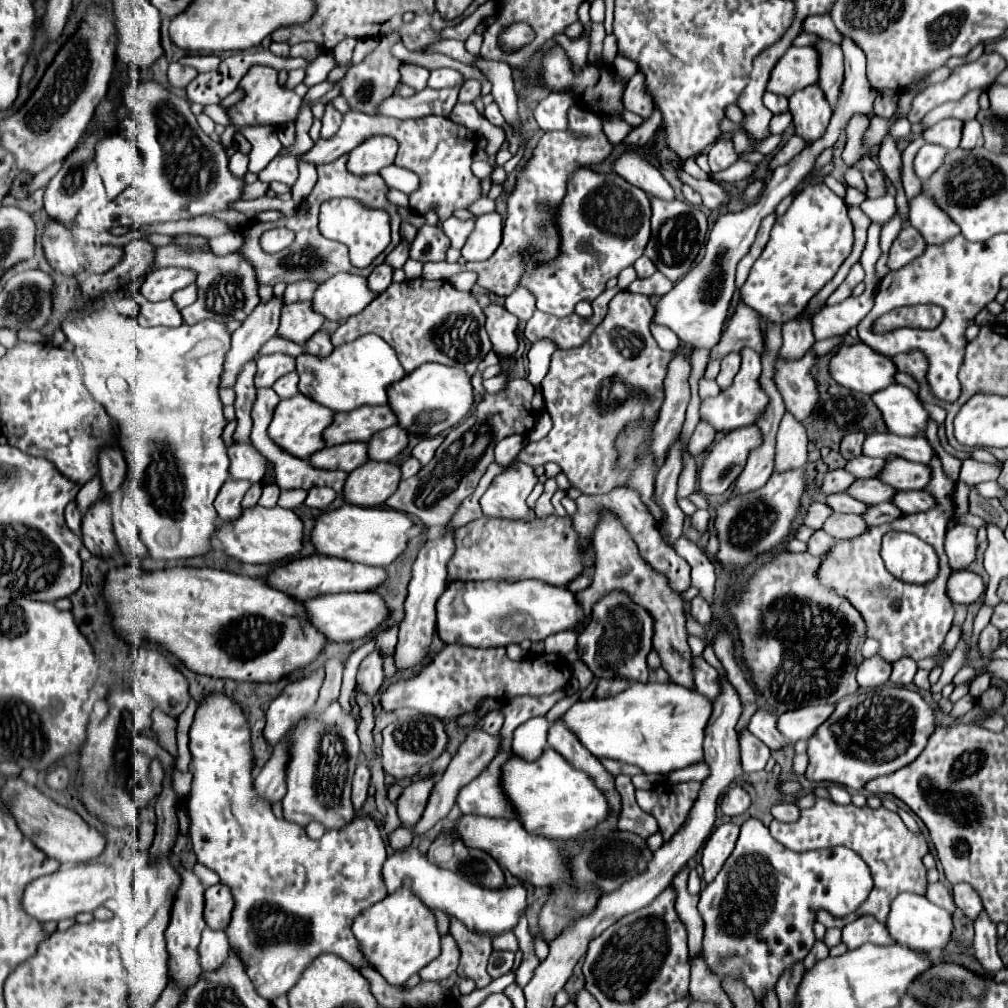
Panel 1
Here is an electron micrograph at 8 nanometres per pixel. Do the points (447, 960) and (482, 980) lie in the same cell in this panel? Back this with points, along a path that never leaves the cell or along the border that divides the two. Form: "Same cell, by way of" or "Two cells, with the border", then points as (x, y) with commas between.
Two cells, with the border (449, 933), (451, 933), (453, 935), (453, 938), (457, 941), (457, 946), (460, 950), (459, 965), (455, 971), (455, 974)

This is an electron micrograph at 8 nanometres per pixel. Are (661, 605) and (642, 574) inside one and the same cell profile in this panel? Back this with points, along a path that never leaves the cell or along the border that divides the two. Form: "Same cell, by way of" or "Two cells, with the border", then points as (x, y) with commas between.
Same cell, by way of (648, 582)

